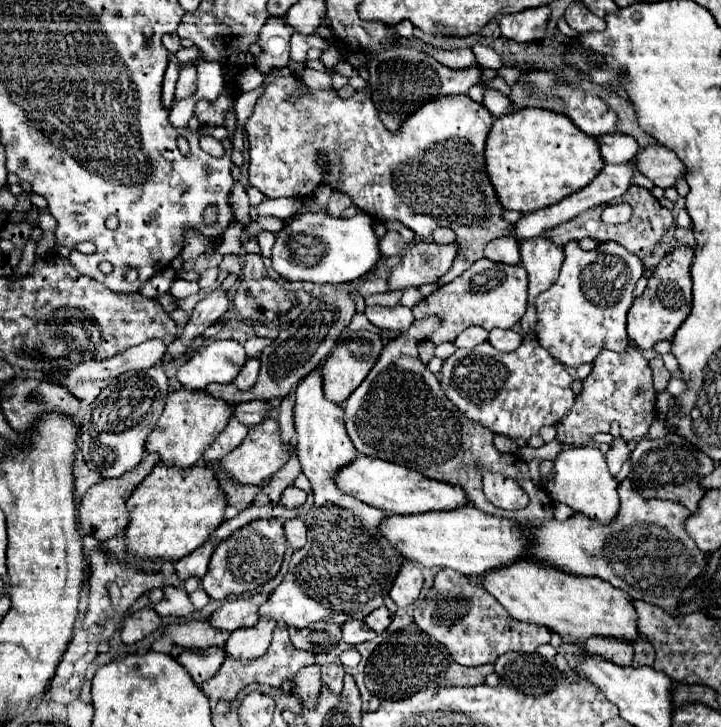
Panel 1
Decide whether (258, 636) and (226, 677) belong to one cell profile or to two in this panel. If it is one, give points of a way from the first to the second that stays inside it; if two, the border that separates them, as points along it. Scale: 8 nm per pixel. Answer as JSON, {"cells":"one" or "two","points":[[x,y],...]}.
{"cells":"two","points":[[226,656],[231,656],[231,658],[237,660],[259,658],[269,649],[273,632],[278,623]]}

